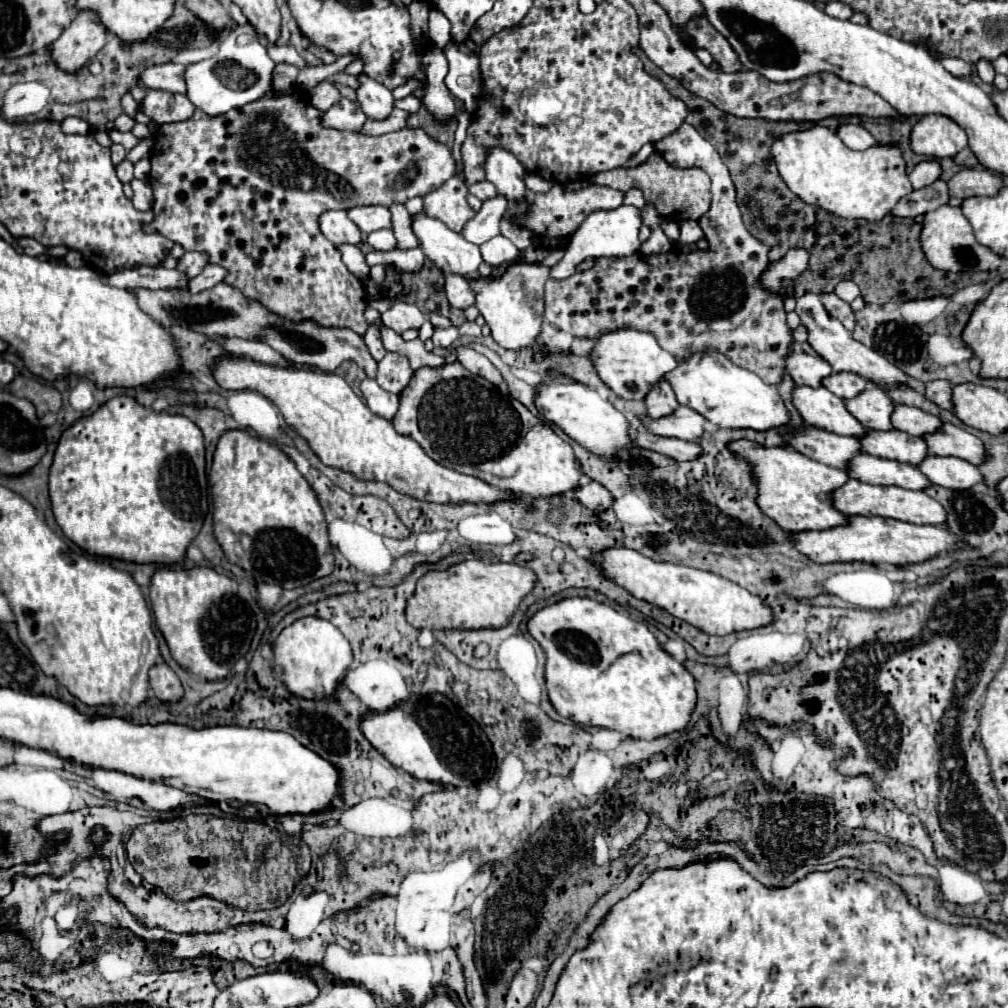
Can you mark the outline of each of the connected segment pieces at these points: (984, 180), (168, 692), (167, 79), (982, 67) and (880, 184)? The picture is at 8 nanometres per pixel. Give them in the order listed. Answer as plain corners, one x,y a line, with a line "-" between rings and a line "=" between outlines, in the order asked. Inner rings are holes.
966,168
954,174
948,182
950,196
972,198
972,196
996,196
1004,182
1002,176
992,174
986,168
=
164,662
154,664
150,668
148,676
150,676
150,686
152,686
158,700
174,702
174,700
182,698
182,694
184,694
182,684
180,684
178,676
174,674
174,670
170,670
168,664
164,664
=
166,62
166,64
148,66
140,74
140,82
146,88
158,88
158,90
166,90
166,92
186,94
186,84
184,84
184,76
182,74
184,74
184,66
182,64
=
978,60
976,62
976,72
982,78
982,82
992,84
992,80
994,80
994,68
992,68
992,64
988,60
=
814,126
786,134
772,146
772,156
786,186
804,202
824,208
840,218
882,220
892,206
912,192
900,148
874,146
864,152
846,148
836,132

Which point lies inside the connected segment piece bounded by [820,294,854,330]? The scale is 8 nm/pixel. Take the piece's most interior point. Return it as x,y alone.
838,308

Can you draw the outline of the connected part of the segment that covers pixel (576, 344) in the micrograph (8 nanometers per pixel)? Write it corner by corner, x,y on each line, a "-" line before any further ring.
574,338
572,340
572,352
578,356
590,356
594,342
592,340
582,340
582,338

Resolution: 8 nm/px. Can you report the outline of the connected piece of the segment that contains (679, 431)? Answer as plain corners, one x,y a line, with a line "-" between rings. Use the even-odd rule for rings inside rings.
678,406
670,416
662,416
658,420
642,414
638,416
644,424
644,428
648,432
654,432
656,436
672,436
672,438
680,438
680,440
696,440
702,436
704,432
704,418
686,408
686,406

